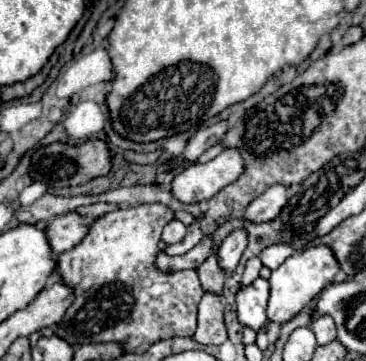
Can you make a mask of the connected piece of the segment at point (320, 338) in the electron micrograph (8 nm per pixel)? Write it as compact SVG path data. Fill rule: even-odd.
M320 315L316 321L312 321L310 329L314 331L318 345L326 345L336 339L336 325L330 315Z

